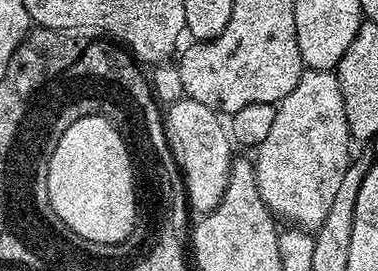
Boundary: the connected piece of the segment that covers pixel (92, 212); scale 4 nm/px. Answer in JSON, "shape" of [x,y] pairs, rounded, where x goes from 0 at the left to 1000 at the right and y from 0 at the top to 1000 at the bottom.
{"shape":[[[275,432],[204,439],[204,454],[193,454],[183,483],[161,498],[135,576],[135,598],[124,609],[127,749],[188,849],[230,886],[243,886],[246,897],[312,904],[352,856],[362,827],[362,638],[347,627],[347,579],[336,568],[336,535],[325,517],[328,494]]]}

